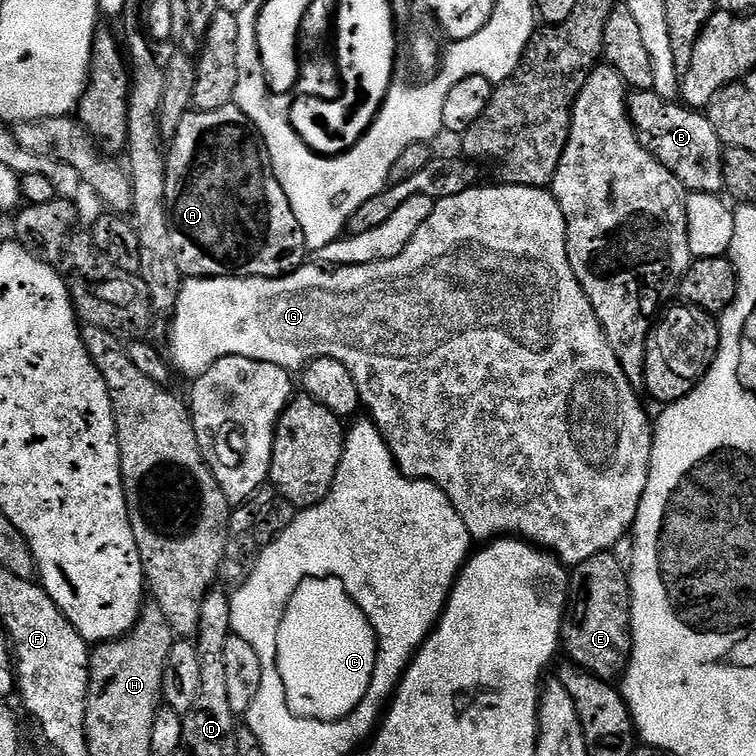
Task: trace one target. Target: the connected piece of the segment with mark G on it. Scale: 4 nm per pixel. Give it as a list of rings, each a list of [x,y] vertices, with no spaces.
[[[497,183],[495,185],[496,188],[480,187],[473,186],[454,198],[435,201],[430,218],[426,218],[426,222],[422,222],[422,226],[418,226],[418,234],[414,234],[414,238],[410,238],[406,250],[402,250],[402,254],[398,254],[389,260],[370,262],[366,266],[346,266],[345,268],[331,266],[308,268],[309,266],[301,266],[295,272],[289,272],[286,276],[198,276],[185,279],[180,286],[176,310],[170,317],[170,323],[172,323],[172,356],[170,352],[170,360],[174,365],[175,371],[177,373],[185,372],[188,378],[201,376],[203,372],[210,370],[210,366],[214,362],[231,356],[254,358],[258,362],[270,362],[274,366],[289,370],[303,369],[305,364],[310,363],[311,360],[317,360],[319,356],[322,358],[334,358],[338,362],[342,362],[342,366],[346,366],[346,370],[350,370],[350,374],[358,386],[361,405],[366,409],[366,412],[368,408],[369,413],[367,412],[367,415],[372,423],[376,425],[376,429],[382,434],[382,438],[388,443],[388,448],[391,450],[393,458],[396,459],[396,464],[400,471],[412,480],[429,480],[431,484],[443,490],[451,511],[453,508],[460,515],[460,520],[464,523],[465,530],[474,539],[480,540],[476,542],[491,542],[497,538],[519,538],[551,552],[552,555],[560,559],[561,564],[575,566],[586,562],[586,558],[594,558],[594,554],[615,549],[615,544],[623,536],[625,539],[631,533],[632,525],[636,523],[638,506],[642,502],[642,494],[646,490],[646,482],[650,474],[654,428],[650,423],[650,416],[648,420],[648,412],[644,409],[644,404],[640,401],[639,394],[636,393],[639,392],[637,385],[632,384],[630,378],[626,378],[618,358],[614,358],[614,350],[610,350],[610,342],[598,322],[598,314],[594,314],[594,306],[590,306],[590,298],[586,298],[586,294],[570,266],[570,258],[566,250],[566,222],[558,202],[552,197],[551,191],[542,188],[531,188],[530,186],[501,183]]]

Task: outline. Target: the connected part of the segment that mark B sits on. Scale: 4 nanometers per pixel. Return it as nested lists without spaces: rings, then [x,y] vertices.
[[[633,91],[628,98],[628,116],[644,149],[662,162],[662,166],[666,166],[666,170],[670,170],[670,174],[674,174],[689,193],[705,192],[715,196],[724,192],[722,166],[725,145],[721,144],[703,111],[676,100],[667,100],[653,91]]]

